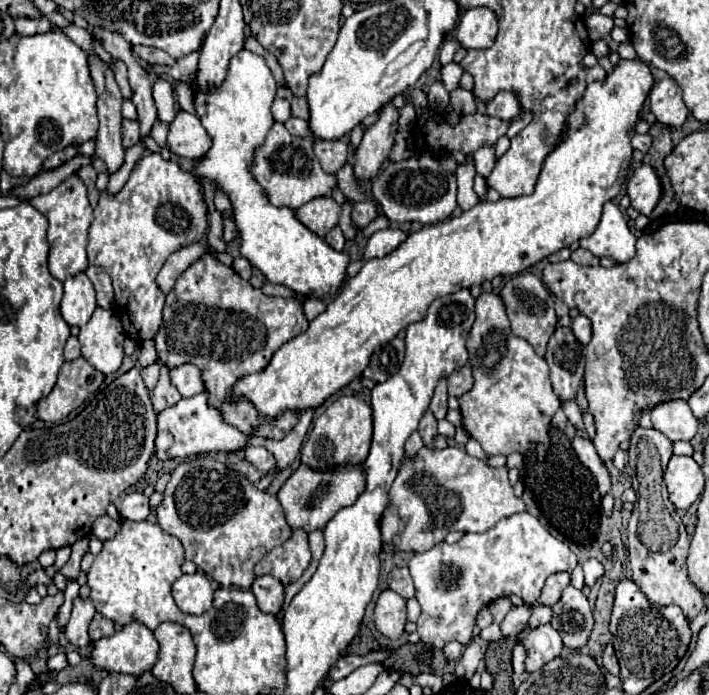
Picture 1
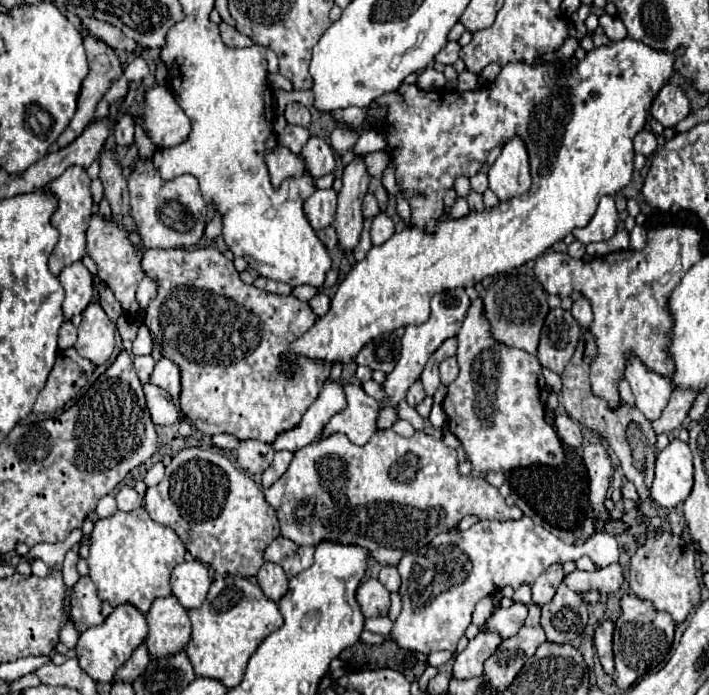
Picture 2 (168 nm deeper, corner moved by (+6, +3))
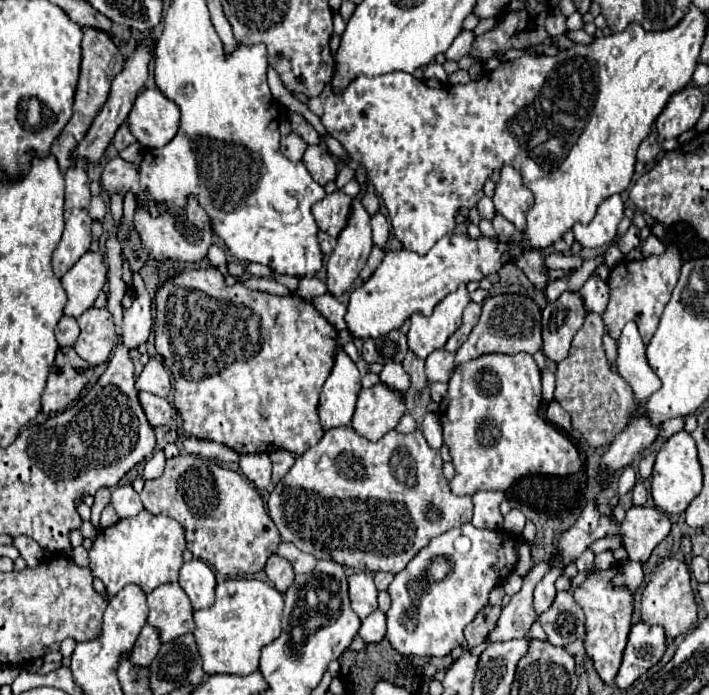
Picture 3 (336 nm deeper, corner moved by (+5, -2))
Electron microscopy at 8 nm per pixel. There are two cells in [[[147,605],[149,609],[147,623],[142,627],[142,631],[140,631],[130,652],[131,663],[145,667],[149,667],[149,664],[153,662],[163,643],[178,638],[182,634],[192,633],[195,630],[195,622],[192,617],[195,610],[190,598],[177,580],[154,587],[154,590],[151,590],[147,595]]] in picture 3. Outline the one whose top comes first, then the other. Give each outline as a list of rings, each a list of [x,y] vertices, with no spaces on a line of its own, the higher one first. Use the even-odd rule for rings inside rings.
[[[177,580],[154,587],[154,590],[151,590],[147,595],[147,605],[149,609],[147,623],[158,627],[162,643],[178,638],[182,634],[192,633],[195,630],[195,622],[192,617],[195,610],[190,602],[190,598],[188,598]]]
[[[146,623],[130,652],[131,663],[136,666],[149,667],[149,664],[153,662],[154,657],[160,651],[162,644],[158,627]]]

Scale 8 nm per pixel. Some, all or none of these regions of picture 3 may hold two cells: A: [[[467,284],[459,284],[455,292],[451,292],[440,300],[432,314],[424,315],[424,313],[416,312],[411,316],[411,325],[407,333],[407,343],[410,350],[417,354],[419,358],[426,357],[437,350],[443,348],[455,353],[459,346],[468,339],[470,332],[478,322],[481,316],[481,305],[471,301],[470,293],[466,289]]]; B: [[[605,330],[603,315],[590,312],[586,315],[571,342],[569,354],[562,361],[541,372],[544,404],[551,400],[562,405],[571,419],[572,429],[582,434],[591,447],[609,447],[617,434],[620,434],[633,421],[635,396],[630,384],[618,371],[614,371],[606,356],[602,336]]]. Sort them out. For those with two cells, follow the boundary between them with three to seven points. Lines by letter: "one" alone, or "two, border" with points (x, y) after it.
A: two, border (471, 301), (464, 308), (458, 326), (442, 346)
B: two, border (553, 369), (554, 384), (553, 399)

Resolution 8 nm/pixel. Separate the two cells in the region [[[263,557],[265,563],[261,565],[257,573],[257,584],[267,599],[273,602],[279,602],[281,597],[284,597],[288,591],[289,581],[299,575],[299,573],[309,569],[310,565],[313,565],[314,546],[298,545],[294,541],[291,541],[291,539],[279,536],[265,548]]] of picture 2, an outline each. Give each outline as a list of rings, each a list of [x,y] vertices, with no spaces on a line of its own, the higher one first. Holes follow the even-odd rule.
[[[279,536],[265,548],[264,560],[283,568],[289,580],[299,575],[314,562],[314,546],[298,545],[291,539]]]
[[[263,563],[256,577],[262,593],[273,602],[279,602],[288,591],[290,580],[283,568],[276,563]]]

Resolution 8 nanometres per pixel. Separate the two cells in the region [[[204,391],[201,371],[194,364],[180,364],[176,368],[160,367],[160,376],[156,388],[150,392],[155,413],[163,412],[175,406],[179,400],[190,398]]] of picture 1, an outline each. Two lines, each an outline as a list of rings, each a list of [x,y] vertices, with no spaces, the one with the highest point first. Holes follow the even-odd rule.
[[[180,364],[168,369],[171,384],[177,388],[182,399],[190,398],[204,391],[204,381],[201,371],[194,364]]]
[[[160,367],[160,376],[156,388],[150,392],[150,399],[155,413],[163,412],[170,406],[175,406],[182,397],[169,378],[167,367]]]

